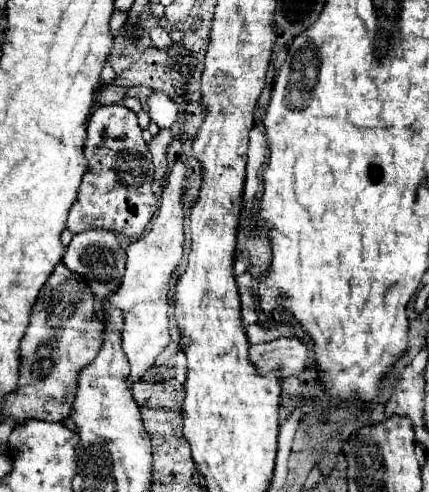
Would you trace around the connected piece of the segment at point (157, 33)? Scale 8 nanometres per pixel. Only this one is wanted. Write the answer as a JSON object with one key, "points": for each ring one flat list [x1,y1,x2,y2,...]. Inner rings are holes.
{"points":[[161,24,153,26,153,28,149,30,149,36,151,36,151,40,153,40,153,44,155,44,157,48,169,48,169,46,173,44,173,40,169,38,169,32,167,32]]}

